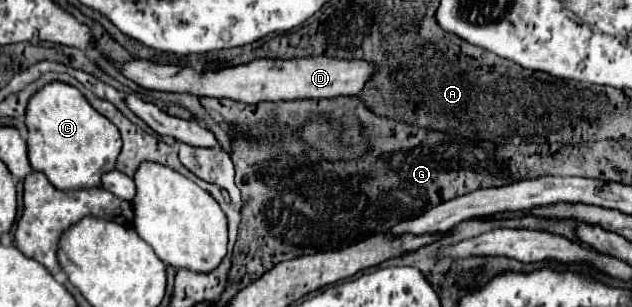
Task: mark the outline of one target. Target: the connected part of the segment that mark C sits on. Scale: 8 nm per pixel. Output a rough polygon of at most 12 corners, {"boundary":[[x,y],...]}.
{"boundary":[[75,87],[27,103],[29,163],[57,189],[97,187],[121,139]]}

